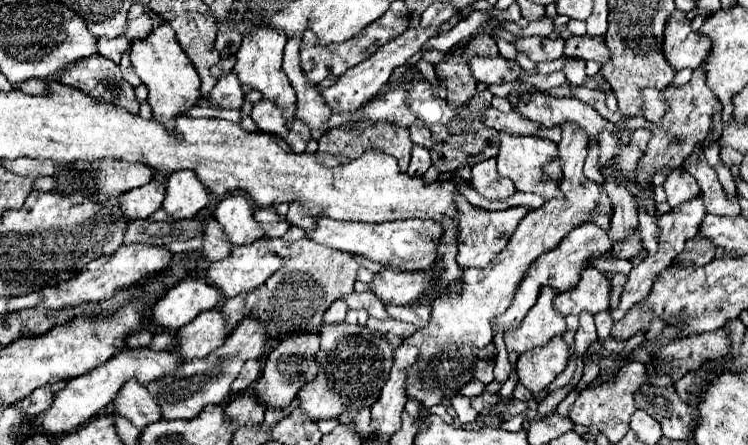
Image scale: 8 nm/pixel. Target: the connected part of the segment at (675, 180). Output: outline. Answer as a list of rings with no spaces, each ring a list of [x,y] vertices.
[[[674,169],[666,181],[664,181],[664,191],[668,195],[668,203],[670,207],[678,207],[680,203],[696,197],[700,193],[700,187],[696,183],[696,179],[688,173],[688,171],[680,171]]]

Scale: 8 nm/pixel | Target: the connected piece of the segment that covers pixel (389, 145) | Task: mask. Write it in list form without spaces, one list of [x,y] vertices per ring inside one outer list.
[[[358,121],[358,123],[344,123],[340,127],[334,127],[332,131],[324,133],[318,139],[318,157],[330,157],[330,165],[334,165],[334,161],[348,161],[348,157],[358,157],[358,153],[366,147],[374,147],[374,149],[382,149],[382,153],[390,153],[392,157],[396,157],[400,171],[408,169],[408,161],[410,161],[410,149],[412,149],[412,139],[410,139],[410,131],[408,127],[400,127],[400,125],[392,125],[388,121]]]

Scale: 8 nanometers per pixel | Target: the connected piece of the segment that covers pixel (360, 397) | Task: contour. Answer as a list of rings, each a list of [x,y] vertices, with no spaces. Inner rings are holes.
[[[340,323],[322,325],[320,339],[320,351],[316,353],[320,371],[314,381],[300,389],[300,409],[304,409],[312,421],[320,421],[336,419],[352,407],[372,407],[392,369],[392,345],[386,337],[372,333],[366,327]]]

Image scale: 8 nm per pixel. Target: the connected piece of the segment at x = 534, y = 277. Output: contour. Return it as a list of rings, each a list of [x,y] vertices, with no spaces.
[[[582,223],[580,227],[576,227],[574,231],[570,231],[562,239],[562,245],[558,245],[554,251],[544,253],[542,257],[538,257],[538,261],[534,261],[534,265],[530,267],[530,273],[526,273],[522,285],[518,287],[518,293],[516,293],[510,309],[504,315],[496,317],[496,323],[502,329],[514,329],[514,327],[518,327],[518,323],[524,319],[524,315],[528,313],[528,309],[534,305],[534,301],[536,301],[542,285],[552,285],[558,291],[572,289],[574,281],[578,281],[580,271],[586,267],[586,261],[590,257],[598,257],[598,255],[608,255],[610,253],[610,255],[620,257],[620,259],[632,259],[632,257],[638,257],[642,253],[642,249],[644,247],[642,247],[642,239],[640,239],[640,229],[632,229],[632,233],[624,241],[618,243],[618,241],[614,241],[614,239],[608,237],[608,229],[602,229],[596,223]]]

